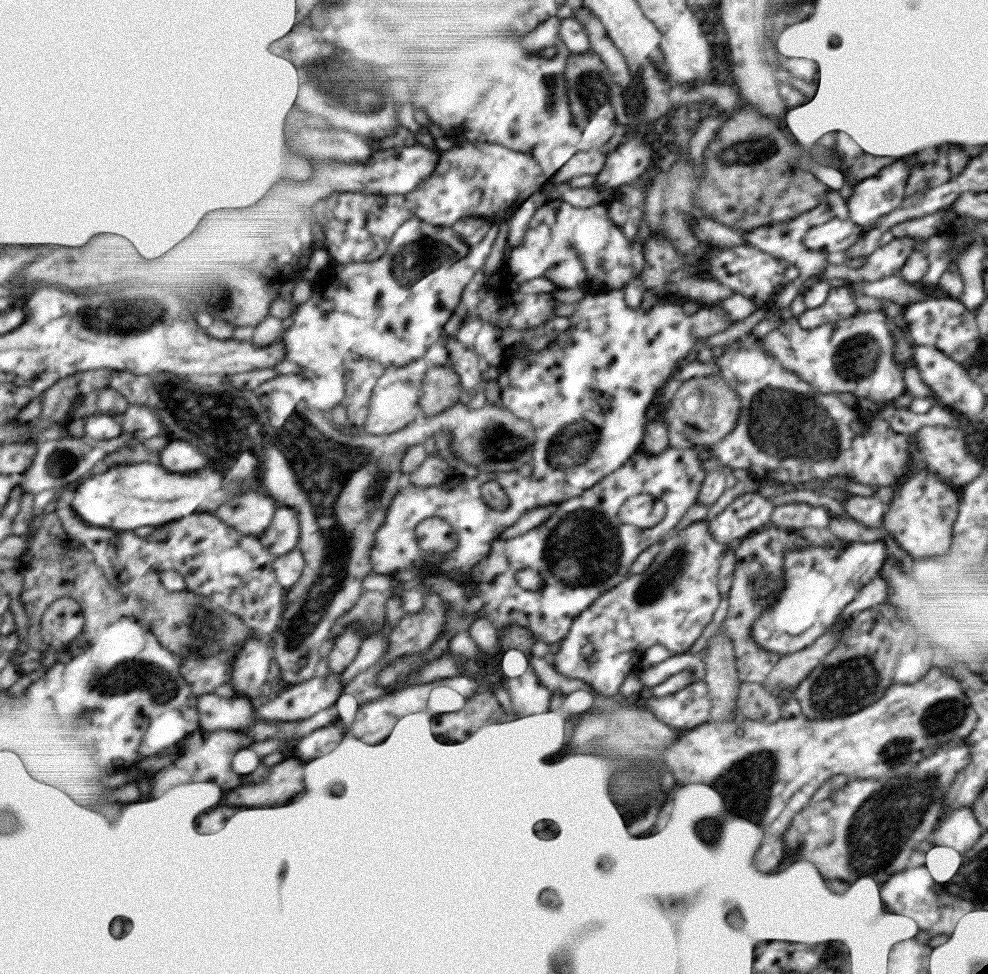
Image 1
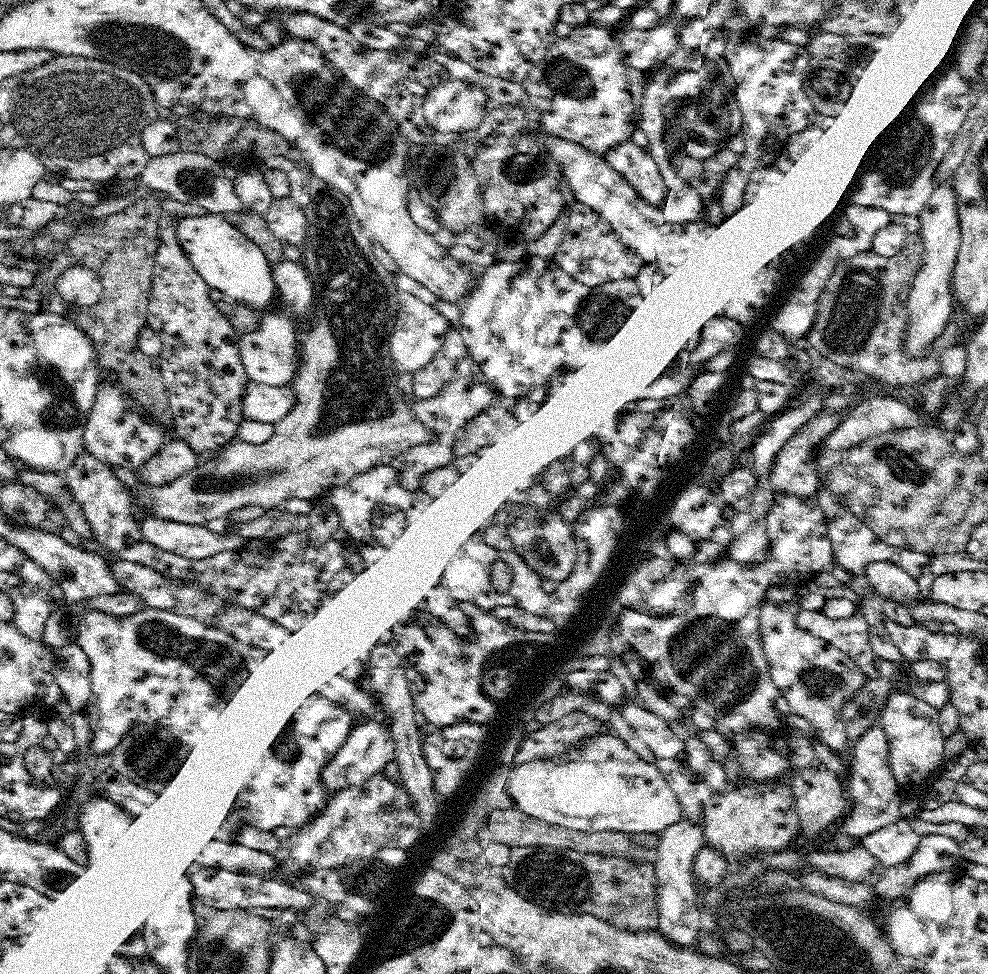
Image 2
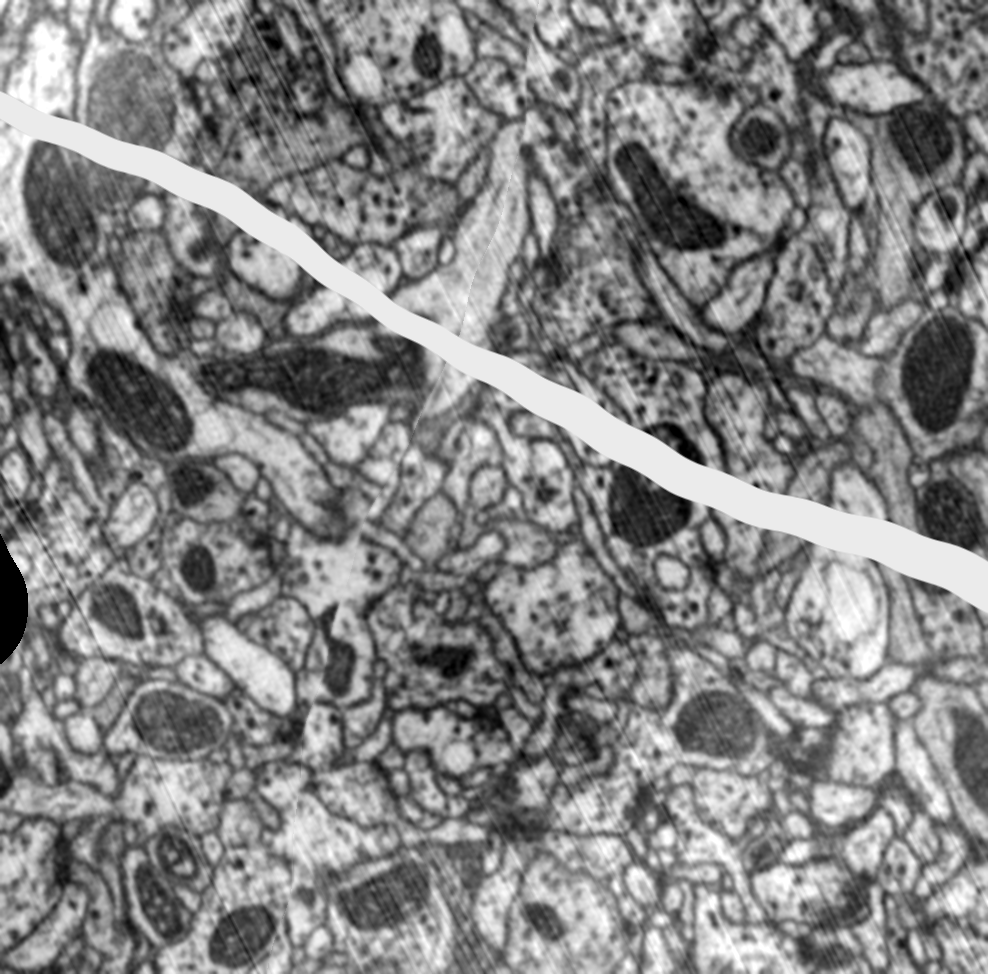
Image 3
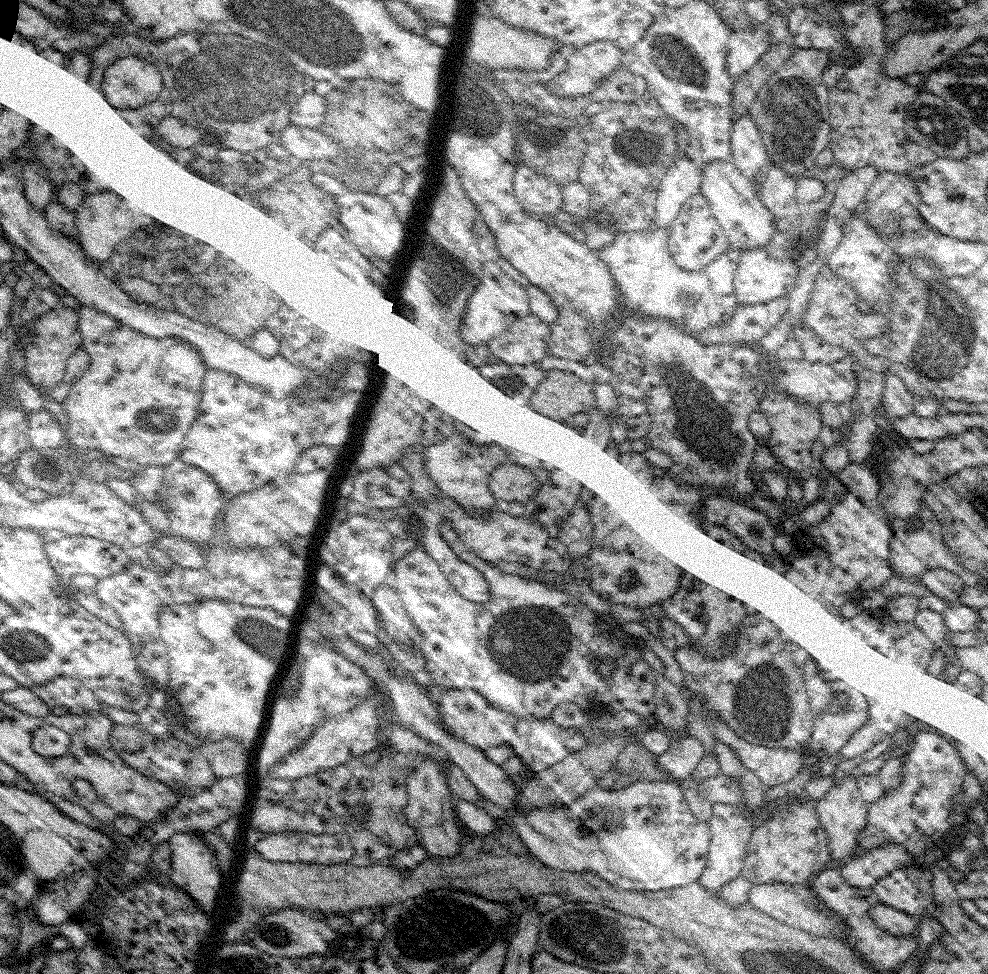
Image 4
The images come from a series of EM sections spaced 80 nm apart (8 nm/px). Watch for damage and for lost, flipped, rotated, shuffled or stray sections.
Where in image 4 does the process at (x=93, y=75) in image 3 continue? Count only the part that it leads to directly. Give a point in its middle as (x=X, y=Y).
(x=235, y=90)

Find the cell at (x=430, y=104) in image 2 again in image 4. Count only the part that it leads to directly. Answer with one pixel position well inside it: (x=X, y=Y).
(x=589, y=66)

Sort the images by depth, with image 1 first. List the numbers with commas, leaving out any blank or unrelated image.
1, 2, 3, 4

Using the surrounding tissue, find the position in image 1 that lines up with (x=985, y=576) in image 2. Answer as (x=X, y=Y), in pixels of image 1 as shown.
(x=882, y=167)

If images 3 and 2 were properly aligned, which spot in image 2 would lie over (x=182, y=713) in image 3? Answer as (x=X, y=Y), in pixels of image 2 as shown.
(x=682, y=142)

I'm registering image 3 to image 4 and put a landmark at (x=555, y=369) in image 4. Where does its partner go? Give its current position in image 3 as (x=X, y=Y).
(x=403, y=520)

